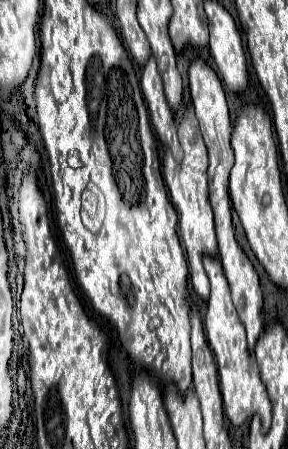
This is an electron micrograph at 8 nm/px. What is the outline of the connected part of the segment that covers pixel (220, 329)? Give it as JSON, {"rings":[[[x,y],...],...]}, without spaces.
{"rings":[[[204,256],[204,270],[210,278],[210,300],[208,300],[208,312],[204,318],[204,332],[208,338],[208,344],[216,356],[218,362],[218,374],[220,374],[220,390],[224,400],[224,414],[232,422],[232,426],[240,426],[246,420],[250,420],[254,414],[262,418],[262,430],[268,432],[272,424],[272,402],[268,400],[266,388],[260,380],[260,370],[256,368],[256,358],[252,356],[248,342],[246,342],[246,328],[240,324],[240,318],[236,316],[236,308],[232,304],[232,294],[228,292],[228,280],[224,276],[224,268],[218,258]]]}

